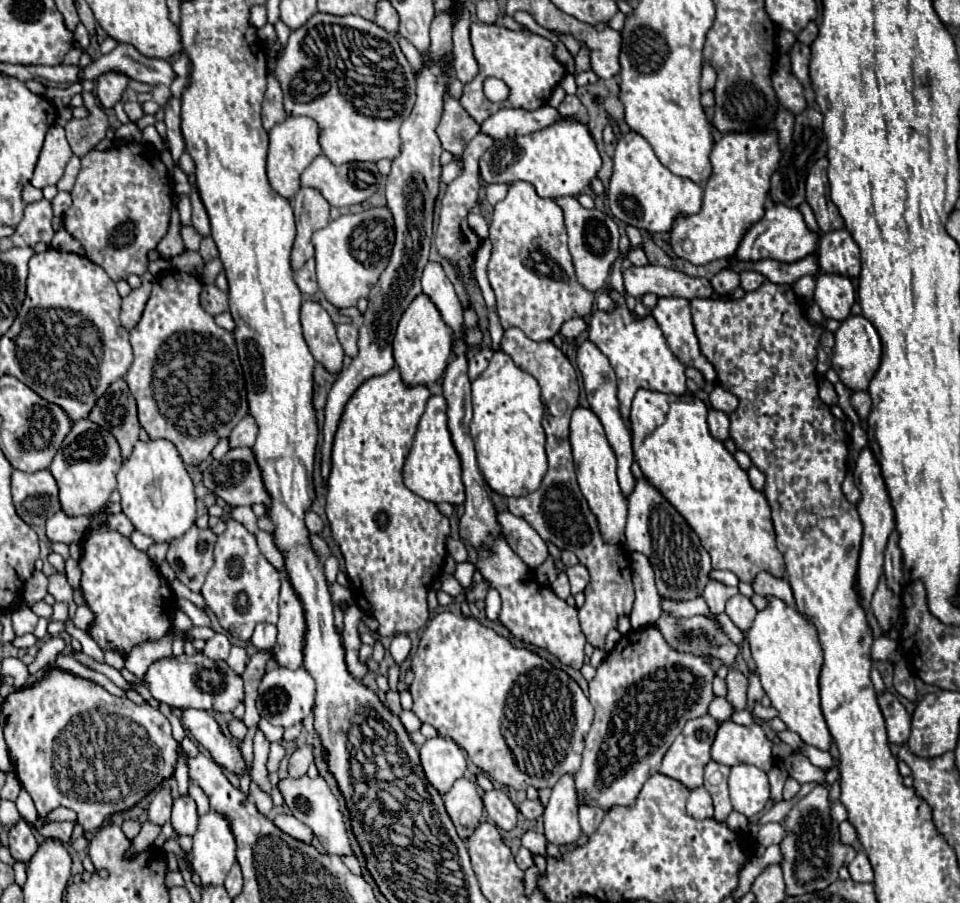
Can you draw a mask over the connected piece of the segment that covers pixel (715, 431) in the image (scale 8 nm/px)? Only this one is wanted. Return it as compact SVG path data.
M709 410L707 424L709 424L709 432L715 440L725 442L729 438L729 416L727 414L723 414L719 410Z

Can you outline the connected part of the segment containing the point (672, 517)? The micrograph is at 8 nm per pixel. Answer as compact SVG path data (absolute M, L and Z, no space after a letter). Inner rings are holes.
M639 480L629 496L629 516L625 538L629 550L645 554L655 572L655 584L659 596L665 600L693 600L703 594L703 586L709 582L711 558L701 546L699 536L689 528L685 518L655 490L647 480Z

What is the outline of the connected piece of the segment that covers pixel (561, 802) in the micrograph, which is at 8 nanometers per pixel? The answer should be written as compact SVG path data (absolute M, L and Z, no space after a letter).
M567 774L553 786L543 820L547 842L555 846L567 846L579 840L581 828L577 820L577 794L573 776Z

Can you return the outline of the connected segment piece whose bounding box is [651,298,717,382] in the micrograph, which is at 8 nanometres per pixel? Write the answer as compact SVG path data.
M659 298L655 310L651 310L657 324L661 326L669 348L681 364L697 368L707 382L715 382L715 368L703 358L695 336L689 302L685 298Z

